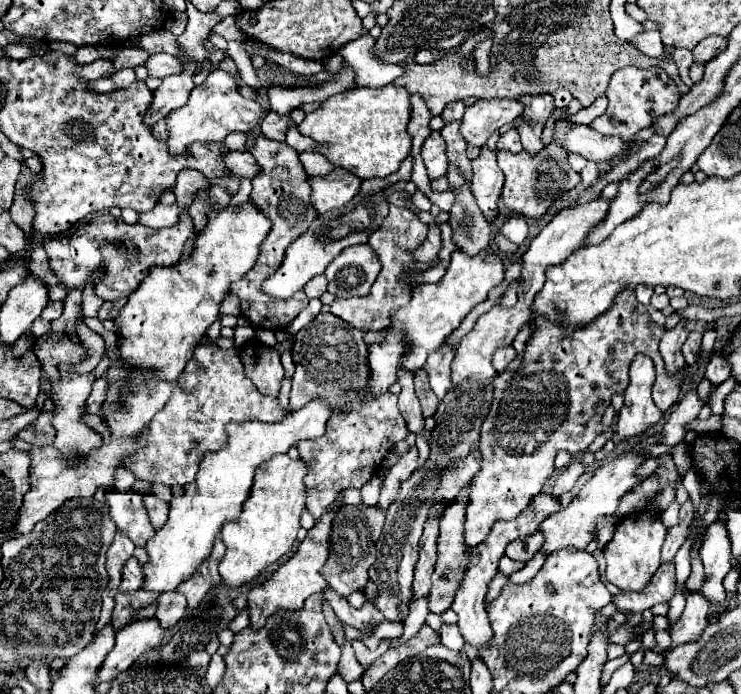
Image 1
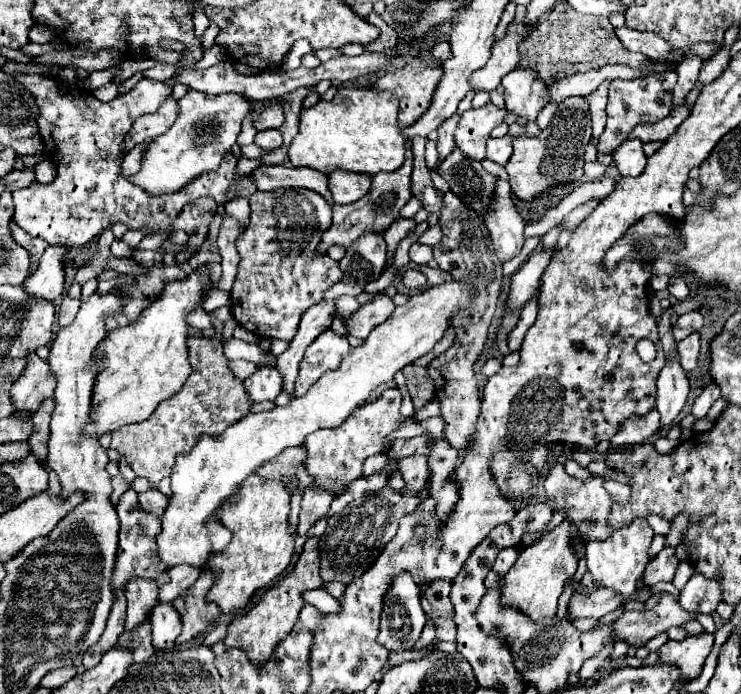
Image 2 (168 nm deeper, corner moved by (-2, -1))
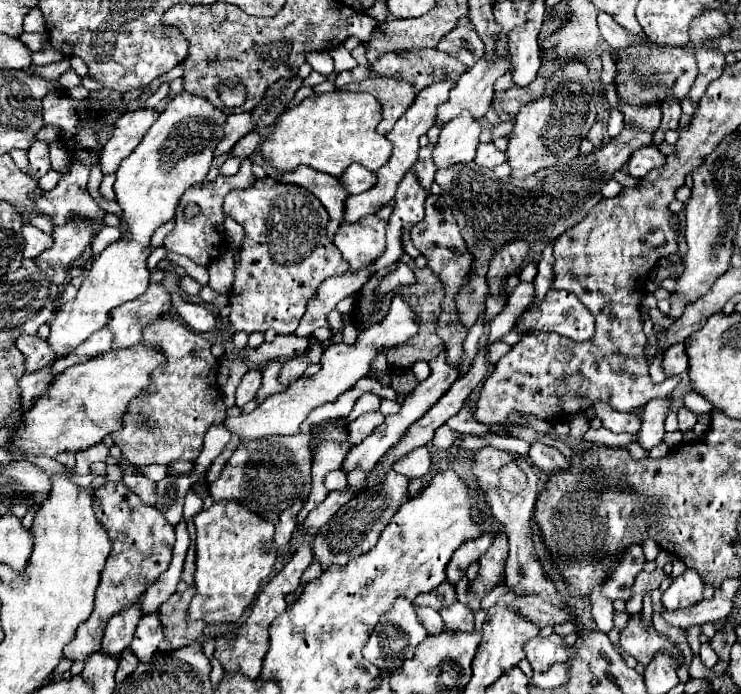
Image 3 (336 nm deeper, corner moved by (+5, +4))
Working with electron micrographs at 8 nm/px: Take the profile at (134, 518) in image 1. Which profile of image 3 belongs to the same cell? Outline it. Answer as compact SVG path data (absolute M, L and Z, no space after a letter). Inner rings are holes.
M108 483L106 486L100 486L96 490L96 500L94 500L94 508L96 508L96 518L98 522L104 526L104 530L108 532L108 538L112 542L112 550L110 550L110 556L106 560L106 566L104 566L104 572L100 574L100 584L96 588L96 602L94 602L94 612L92 616L78 628L76 636L72 642L68 642L64 646L64 658L76 662L84 662L88 656L92 656L94 652L100 650L100 642L102 642L102 636L104 636L104 628L106 628L106 622L116 614L116 612L122 612L126 606L134 604L150 584L154 584L158 580L158 576L168 568L170 560L172 560L172 544L174 544L174 528L166 522L166 518L154 508L154 506L148 506L148 504L142 504L138 500L138 496L134 496L128 488L122 483L117 484Z

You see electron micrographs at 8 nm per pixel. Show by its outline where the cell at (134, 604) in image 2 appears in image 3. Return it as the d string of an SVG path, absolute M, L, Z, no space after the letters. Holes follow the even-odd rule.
M136 604L128 606L124 612L112 616L112 620L108 622L108 628L104 632L102 652L118 662L122 652L132 642L138 620L140 620L140 608L136 608Z

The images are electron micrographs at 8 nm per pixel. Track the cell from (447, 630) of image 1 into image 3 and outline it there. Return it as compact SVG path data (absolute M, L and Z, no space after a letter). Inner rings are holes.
M416 606L414 610L416 610L418 620L428 630L428 634L436 634L436 632L442 632L444 630L444 622L442 622L438 610L434 610L434 608L422 608L422 606Z

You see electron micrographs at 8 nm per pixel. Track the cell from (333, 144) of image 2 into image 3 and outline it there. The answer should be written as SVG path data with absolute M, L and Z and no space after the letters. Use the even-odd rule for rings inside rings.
M344 90L316 94L316 96L302 100L298 106L288 108L280 116L272 134L260 144L260 154L278 172L292 172L298 166L310 166L310 168L314 168L318 172L326 172L330 176L342 176L344 170L352 162L362 164L370 172L376 172L380 166L384 166L388 162L388 156L392 154L392 144L386 140L386 136L376 132L378 122L380 122L380 106L376 104L374 96L370 96L370 94L354 94L354 92L344 92Z

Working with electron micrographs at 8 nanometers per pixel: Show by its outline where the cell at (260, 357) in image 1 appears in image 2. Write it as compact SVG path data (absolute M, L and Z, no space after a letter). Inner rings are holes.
M259 365L259 369L245 379L251 401L275 401L283 389L283 375L273 365Z

